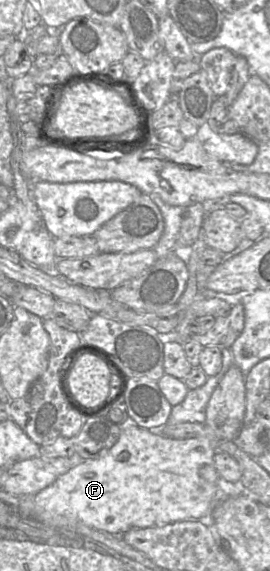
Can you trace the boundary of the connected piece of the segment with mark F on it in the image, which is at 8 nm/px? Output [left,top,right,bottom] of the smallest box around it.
[19,364,245,535]

